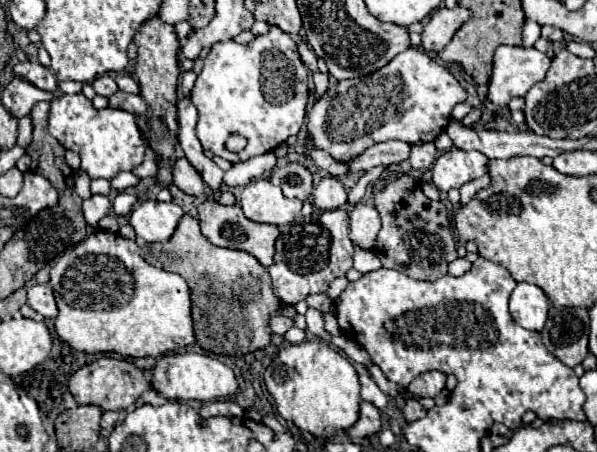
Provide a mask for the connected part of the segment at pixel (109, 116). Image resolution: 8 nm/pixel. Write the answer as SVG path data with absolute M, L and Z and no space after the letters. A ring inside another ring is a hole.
M61 95L51 103L49 113L49 133L65 147L81 157L81 169L87 171L91 179L113 179L121 171L133 171L143 163L147 143L137 125L133 113L123 109L105 107L97 111L91 101L83 95Z

